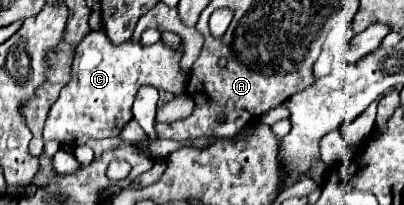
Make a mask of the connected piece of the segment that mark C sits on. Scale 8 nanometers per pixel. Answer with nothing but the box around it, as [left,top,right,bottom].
[43,31,187,145]

